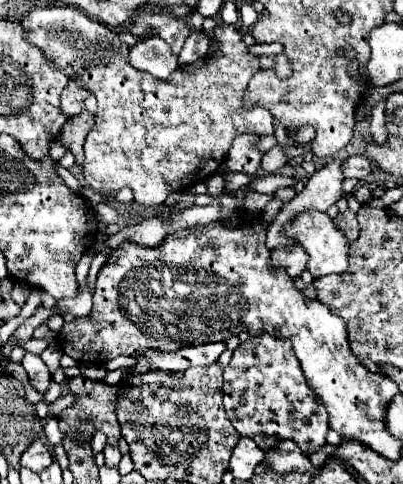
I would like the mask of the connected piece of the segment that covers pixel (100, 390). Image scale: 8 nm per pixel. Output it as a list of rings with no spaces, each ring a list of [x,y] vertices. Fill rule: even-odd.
[[[83,375],[69,379],[69,391],[77,395],[77,403],[59,415],[61,431],[67,427],[77,427],[85,435],[93,435],[95,429],[103,431],[109,439],[109,445],[117,445],[121,437],[121,427],[115,417],[115,395],[117,387],[103,381],[93,381]],[[79,409],[85,415],[85,421],[79,419]]]

